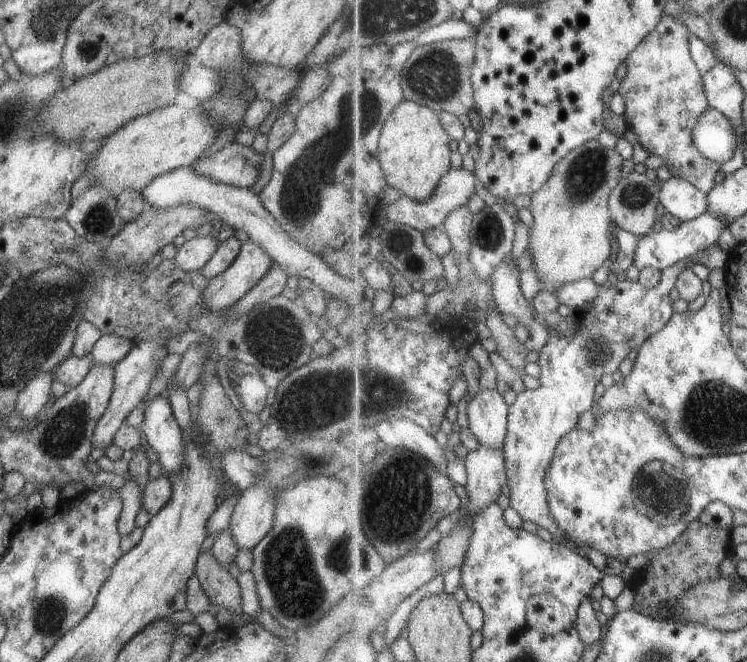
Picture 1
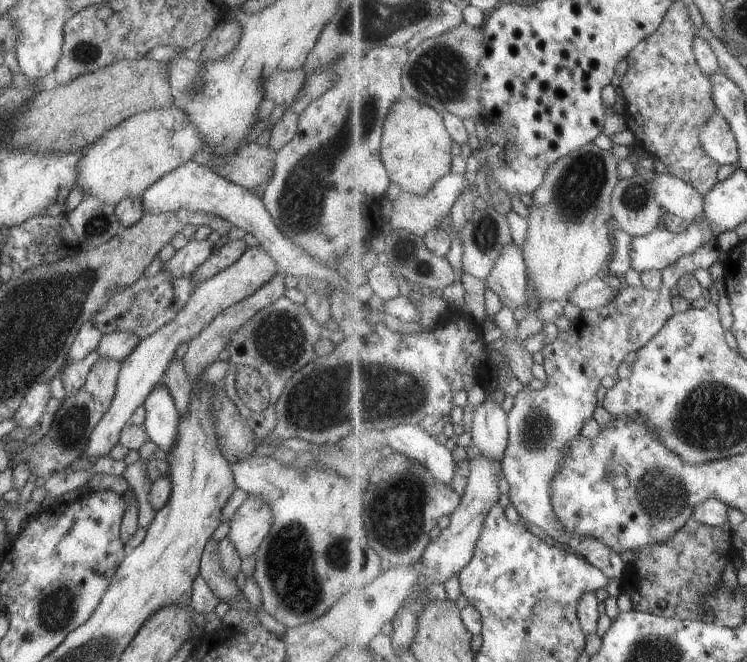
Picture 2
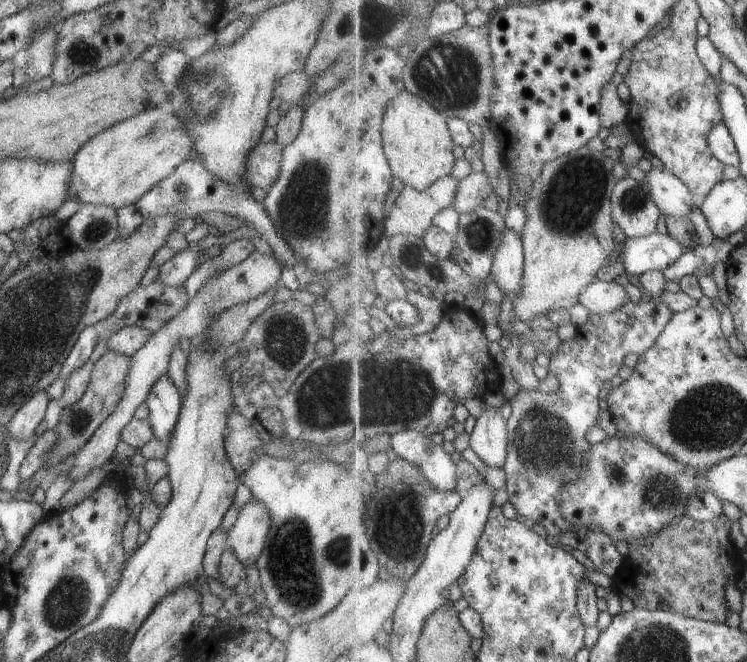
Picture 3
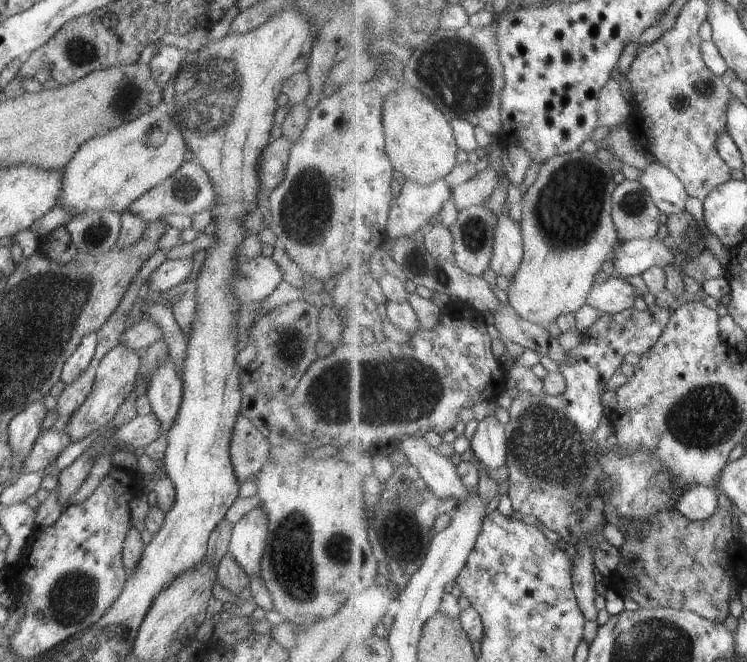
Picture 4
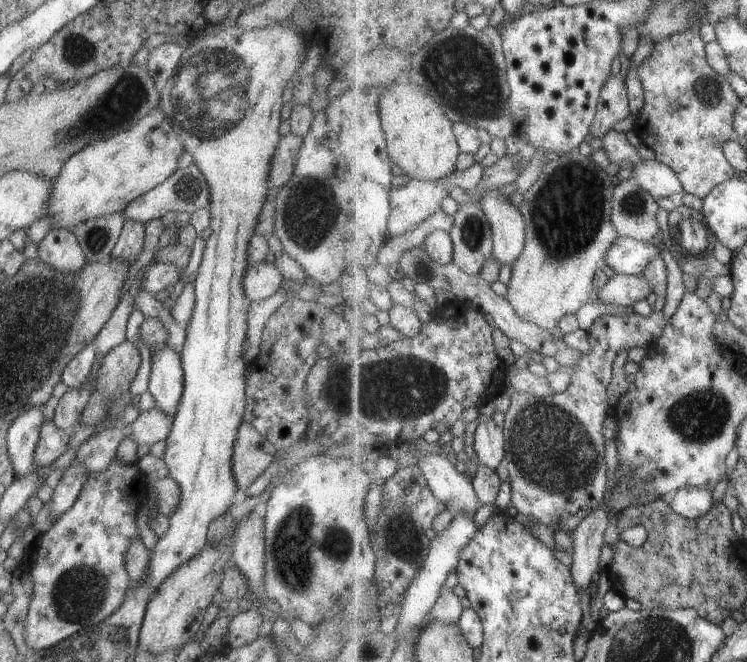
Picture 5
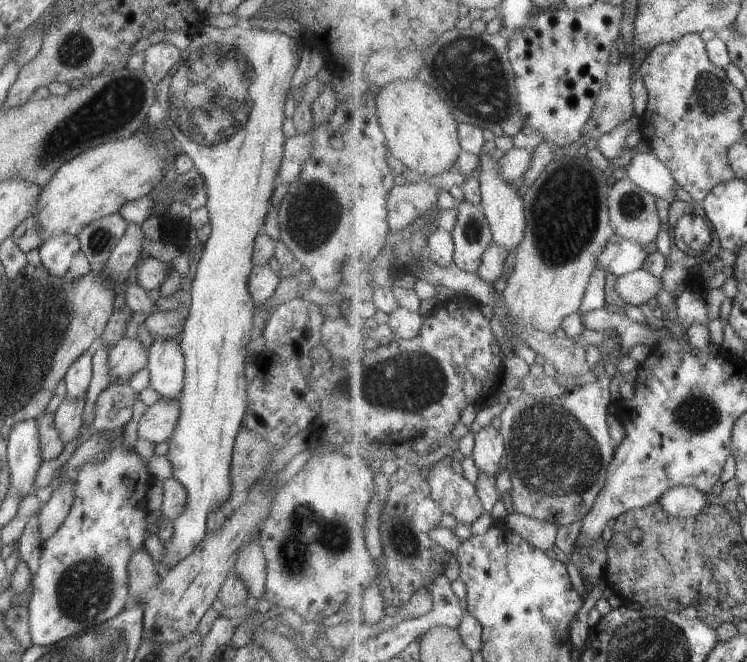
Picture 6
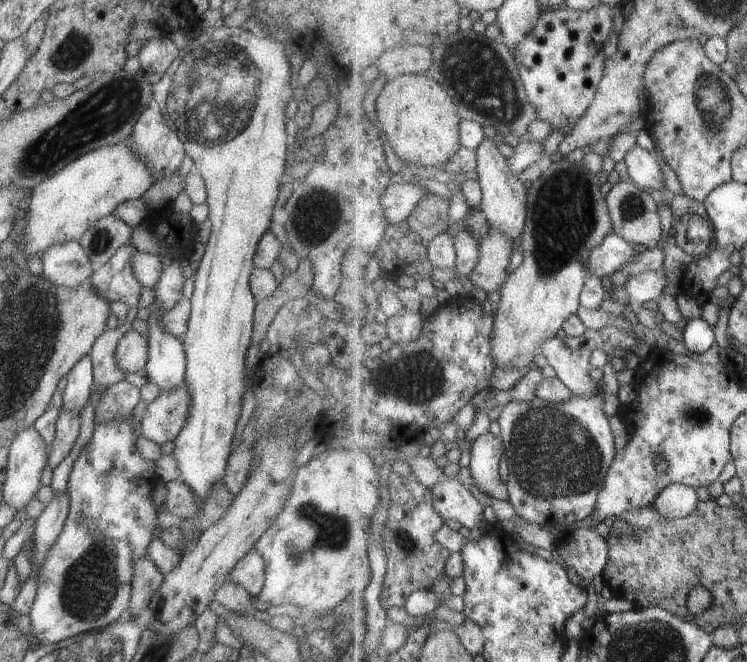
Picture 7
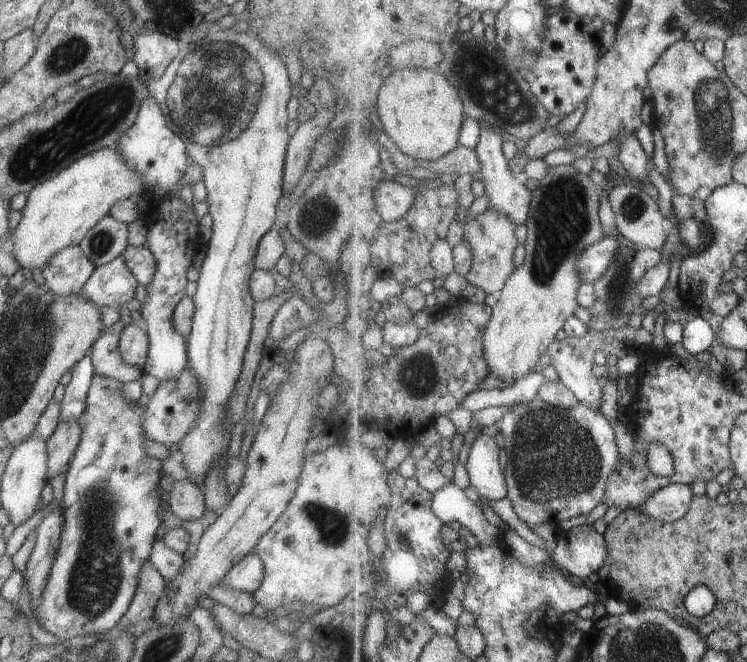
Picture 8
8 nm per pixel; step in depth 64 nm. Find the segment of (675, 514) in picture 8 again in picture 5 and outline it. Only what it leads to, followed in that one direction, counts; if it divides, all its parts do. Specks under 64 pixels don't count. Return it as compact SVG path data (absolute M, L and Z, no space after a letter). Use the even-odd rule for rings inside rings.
M682 486L677 490L670 505L681 516L695 520L707 514L715 503L713 494L707 488Z

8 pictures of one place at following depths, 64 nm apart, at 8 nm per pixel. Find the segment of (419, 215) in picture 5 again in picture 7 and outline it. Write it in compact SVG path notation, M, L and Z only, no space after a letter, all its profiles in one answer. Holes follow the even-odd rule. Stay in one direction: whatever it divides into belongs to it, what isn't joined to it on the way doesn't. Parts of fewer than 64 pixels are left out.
M405 179L401 183L391 183L382 194L382 205L388 222L396 225L406 221L429 193L428 189L408 183Z

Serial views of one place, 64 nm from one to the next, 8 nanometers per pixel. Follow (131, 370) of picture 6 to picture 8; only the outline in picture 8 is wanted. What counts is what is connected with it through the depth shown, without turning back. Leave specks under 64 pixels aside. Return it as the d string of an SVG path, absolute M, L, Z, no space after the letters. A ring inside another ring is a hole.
M126 320L118 335L118 349L121 358L130 365L143 366L148 351L148 336L143 325Z

